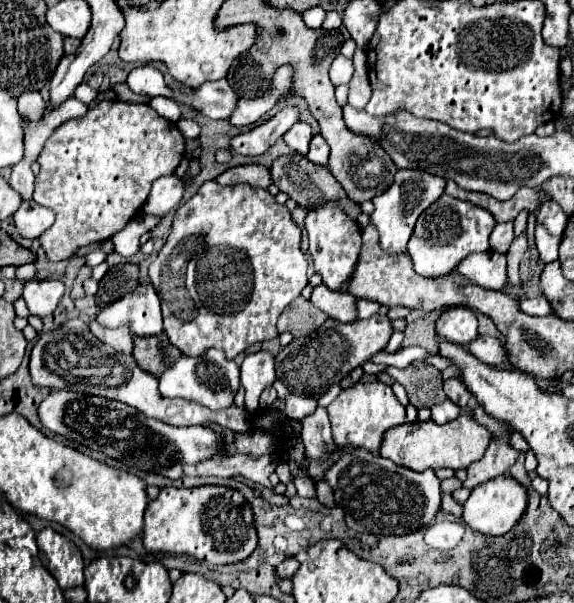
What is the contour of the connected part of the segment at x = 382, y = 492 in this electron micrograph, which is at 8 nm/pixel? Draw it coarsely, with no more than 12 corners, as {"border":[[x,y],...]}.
{"border":[[342,447],[324,471],[348,529],[414,533],[442,503],[432,469]]}

